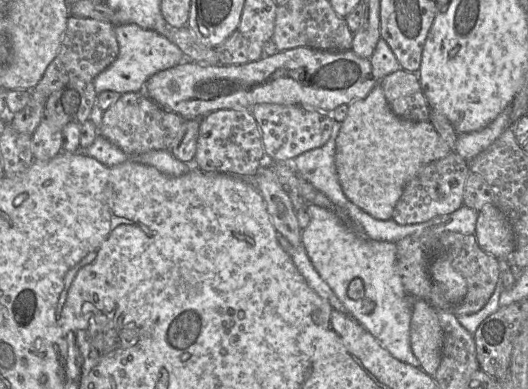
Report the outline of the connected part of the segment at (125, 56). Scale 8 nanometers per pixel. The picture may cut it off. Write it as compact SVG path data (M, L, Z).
M136 24L114 26L119 53L116 60L93 80L95 91L105 90L118 94L144 91L146 81L154 74L182 63L186 57L181 49L165 36Z

